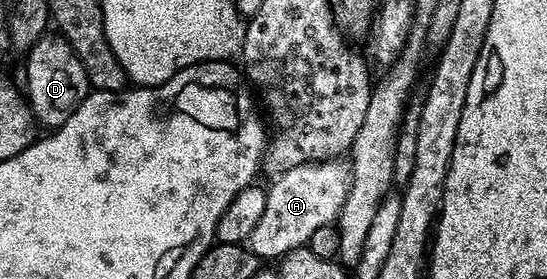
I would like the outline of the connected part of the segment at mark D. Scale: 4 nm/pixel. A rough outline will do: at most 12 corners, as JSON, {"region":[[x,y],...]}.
{"region":[[66,39],[25,55],[24,94],[42,128],[63,126],[92,87]]}

